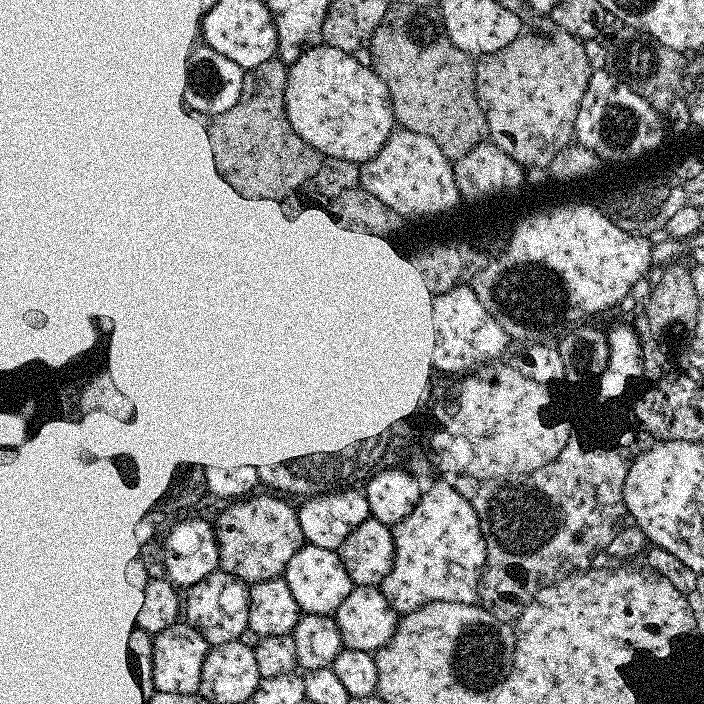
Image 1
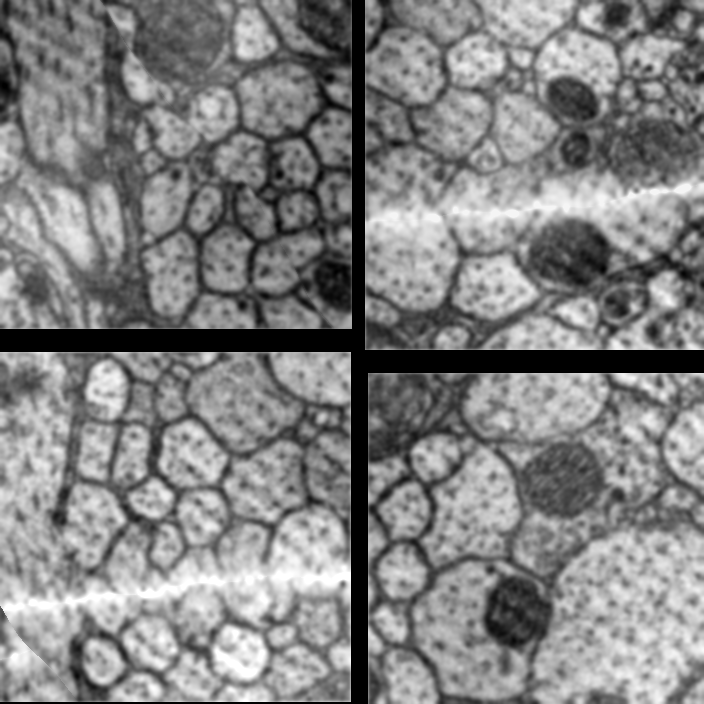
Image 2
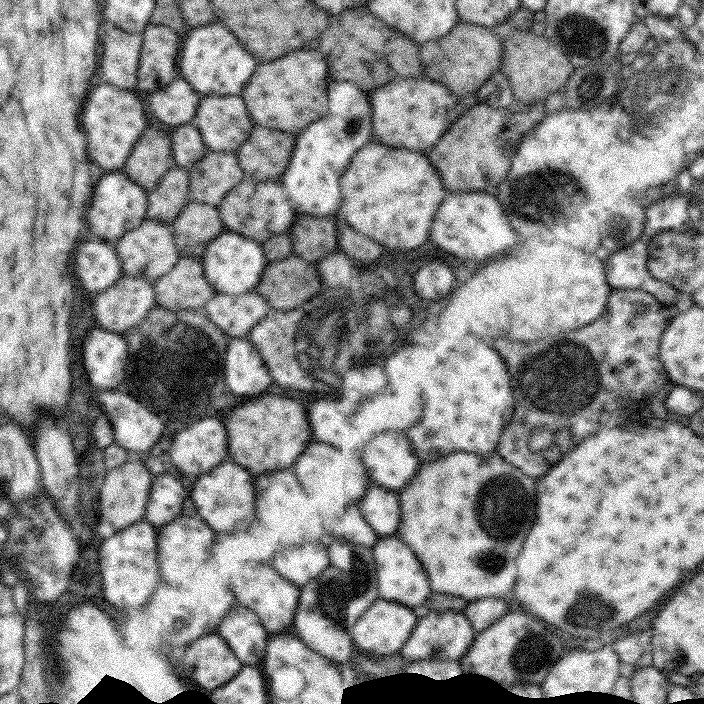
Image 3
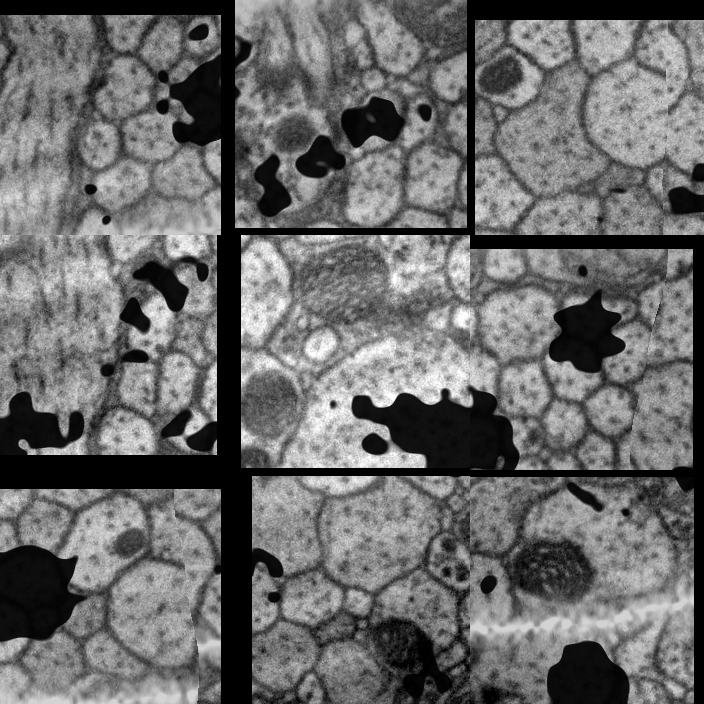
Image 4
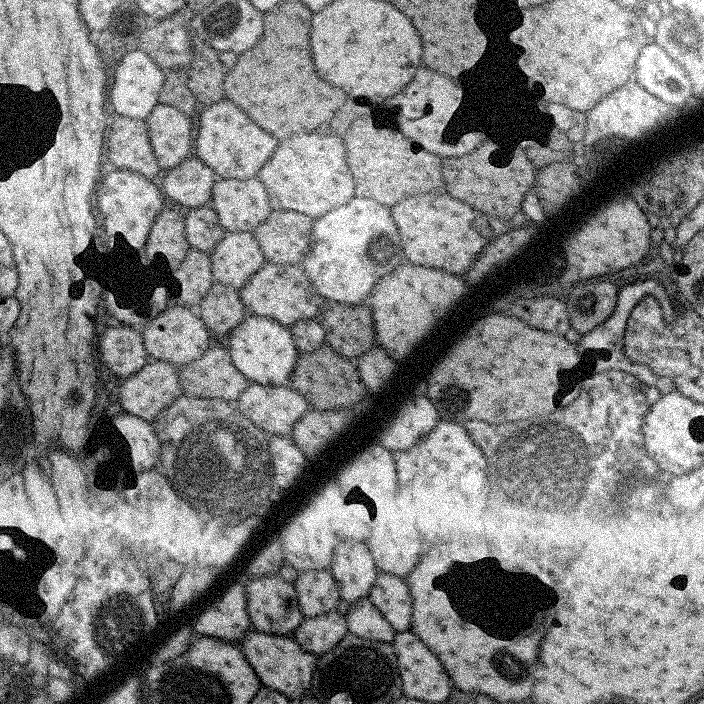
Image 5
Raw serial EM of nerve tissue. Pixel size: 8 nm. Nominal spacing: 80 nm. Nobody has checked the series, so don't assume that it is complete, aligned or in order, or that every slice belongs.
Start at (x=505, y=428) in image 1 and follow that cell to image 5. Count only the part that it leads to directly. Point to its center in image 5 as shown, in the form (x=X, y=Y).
(x=501, y=368)

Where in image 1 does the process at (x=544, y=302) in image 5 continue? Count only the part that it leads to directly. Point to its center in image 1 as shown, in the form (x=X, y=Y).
(x=541, y=365)

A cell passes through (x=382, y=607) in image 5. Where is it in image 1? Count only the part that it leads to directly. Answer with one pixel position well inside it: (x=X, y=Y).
(x=357, y=671)

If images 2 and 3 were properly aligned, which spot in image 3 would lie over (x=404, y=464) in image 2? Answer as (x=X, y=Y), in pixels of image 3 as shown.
(x=385, y=381)

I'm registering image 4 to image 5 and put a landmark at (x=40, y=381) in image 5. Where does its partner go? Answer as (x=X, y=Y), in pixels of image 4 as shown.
(x=12, y=162)

